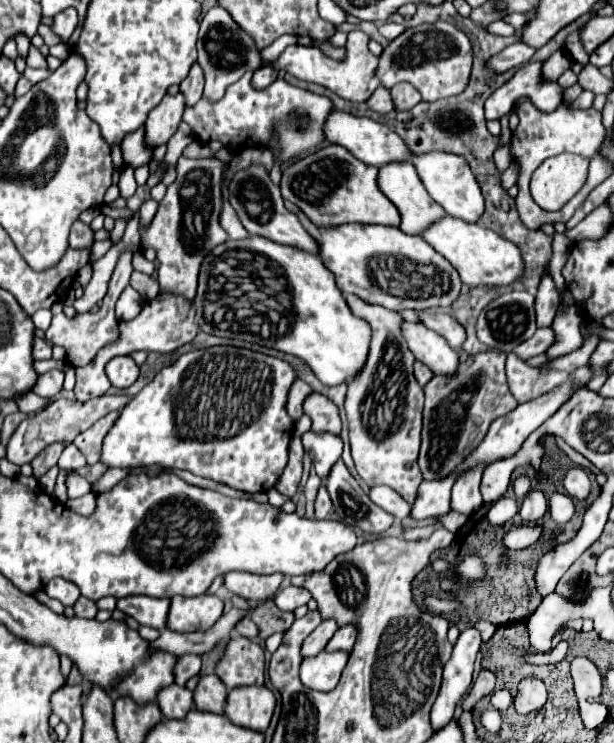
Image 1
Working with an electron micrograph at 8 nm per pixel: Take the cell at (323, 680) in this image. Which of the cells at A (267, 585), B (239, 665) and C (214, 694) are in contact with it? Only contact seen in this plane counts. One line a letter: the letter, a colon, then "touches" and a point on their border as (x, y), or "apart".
A: apart
B: apart
C: apart

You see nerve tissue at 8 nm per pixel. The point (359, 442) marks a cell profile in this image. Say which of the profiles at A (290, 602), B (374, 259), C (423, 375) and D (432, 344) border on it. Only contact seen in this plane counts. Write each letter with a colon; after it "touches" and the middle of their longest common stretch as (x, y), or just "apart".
A: apart
B: touches (371, 303)
C: touches (415, 377)
D: touches (406, 341)

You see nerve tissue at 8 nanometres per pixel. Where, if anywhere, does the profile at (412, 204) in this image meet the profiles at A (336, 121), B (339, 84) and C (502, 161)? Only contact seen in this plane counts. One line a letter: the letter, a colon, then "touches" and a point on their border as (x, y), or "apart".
A: touches (394, 161)
B: apart
C: apart

